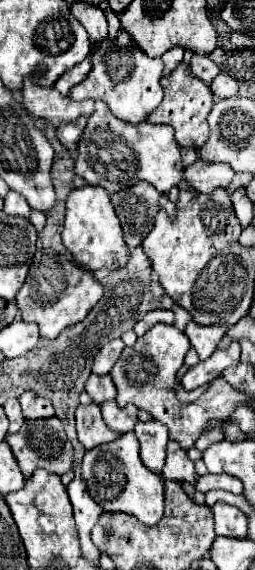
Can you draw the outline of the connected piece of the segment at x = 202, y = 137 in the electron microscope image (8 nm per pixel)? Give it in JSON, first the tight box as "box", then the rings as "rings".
{"box":[146,63,214,149],"rings":[[[180,63],[170,75],[164,75],[162,77],[162,87],[164,87],[164,99],[162,103],[148,115],[146,121],[150,123],[168,123],[174,127],[176,131],[176,143],[180,147],[192,147],[192,149],[200,149],[206,139],[208,139],[208,133],[210,133],[210,127],[208,127],[208,113],[214,105],[214,95],[210,91],[210,87],[198,79],[188,63]]]}

